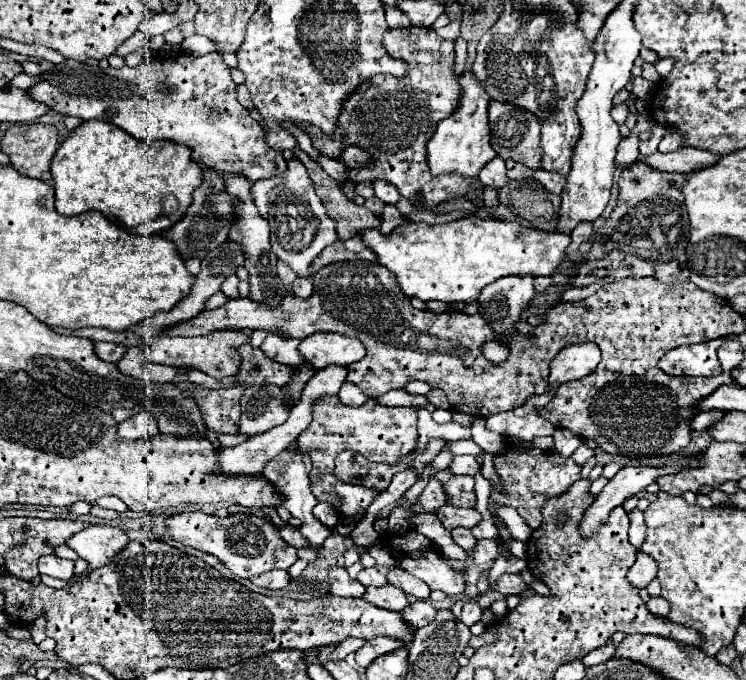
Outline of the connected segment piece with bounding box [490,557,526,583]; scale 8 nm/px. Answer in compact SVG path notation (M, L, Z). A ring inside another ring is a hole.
M498 557L494 561L494 567L490 569L490 583L494 583L502 573L522 573L524 569L526 569L526 563L522 559Z

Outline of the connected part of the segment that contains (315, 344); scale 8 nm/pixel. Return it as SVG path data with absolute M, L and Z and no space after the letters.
M314 333L304 337L298 351L314 369L324 369L328 365L348 367L366 355L360 339L344 337L340 333Z

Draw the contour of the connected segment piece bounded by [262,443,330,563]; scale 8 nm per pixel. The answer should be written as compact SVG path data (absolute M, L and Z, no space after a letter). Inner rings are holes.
M290 443L276 459L270 459L264 467L264 477L272 481L274 489L284 497L284 507L292 513L292 517L298 517L302 521L302 527L300 527L300 533L310 541L310 549L298 549L298 557L306 559L306 561L314 561L318 557L318 547L324 543L324 539L330 535L330 529L324 527L314 515L312 515L312 507L318 503L310 491L310 479L308 479L308 473L310 473L310 463L308 463L308 455L304 455L304 451L298 449L296 443Z

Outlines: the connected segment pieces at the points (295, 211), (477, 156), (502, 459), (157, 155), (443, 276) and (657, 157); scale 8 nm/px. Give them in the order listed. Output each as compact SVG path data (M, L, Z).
M292 157L284 175L256 181L252 187L252 195L260 215L270 223L270 243L276 257L284 261L288 267L292 267L300 277L308 277L314 257L320 255L324 247L332 245L338 239L338 235L336 223L326 215L324 205L314 193L306 167L296 157Z
M472 73L460 75L462 97L460 107L456 107L454 115L440 121L434 137L428 143L428 165L434 175L440 173L462 173L468 177L478 177L480 169L496 157L496 151L490 145L490 127L488 127L488 103L490 95L486 95L484 87Z
M504 447L500 453L494 455L494 467L496 475L502 479L502 491L498 491L498 487L492 487L488 509L502 505L514 507L532 529L538 529L542 523L542 513L540 513L542 505L550 497L566 493L570 485L580 479L582 471L582 465L578 465L572 457L562 457L554 449L542 451L534 447L530 447L528 451L520 451L516 447Z
M106 121L80 123L54 153L50 169L54 179L58 213L72 217L94 209L100 211L106 219L144 237L158 235L172 227L176 219L182 219L184 211L192 203L194 189L202 183L202 169L198 163L192 161L192 151L188 151L188 147L170 141L144 143L144 139L136 139Z
M476 215L444 225L400 225L388 237L382 235L380 229L368 229L362 231L360 237L366 247L374 251L378 265L396 275L408 299L418 297L422 301L436 299L444 303L476 301L488 283L506 275L550 275L564 261L564 251L570 245L570 237L564 233L546 233L514 221L504 223Z
M680 147L672 153L654 153L654 155L640 155L638 157L644 163L650 163L656 171L668 171L668 173L692 173L706 169L714 165L720 157L716 157L710 151L694 149L694 147Z

